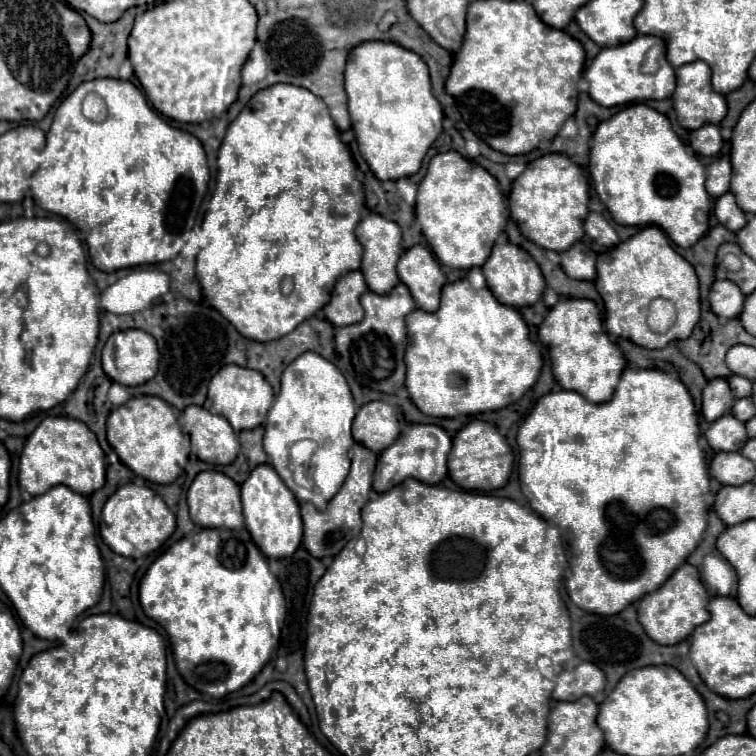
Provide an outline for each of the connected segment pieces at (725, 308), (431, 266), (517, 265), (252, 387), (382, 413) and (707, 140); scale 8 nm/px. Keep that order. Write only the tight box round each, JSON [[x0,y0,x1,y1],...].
[[709,280,743,318],[397,244,445,312],[483,242,545,308],[207,364,273,432],[353,402,399,454],[689,124,723,156]]

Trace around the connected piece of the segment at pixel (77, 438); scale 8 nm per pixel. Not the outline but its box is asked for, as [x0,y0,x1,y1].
[19,416,105,496]

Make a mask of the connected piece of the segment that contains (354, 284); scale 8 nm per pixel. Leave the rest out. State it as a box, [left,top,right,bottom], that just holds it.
[323,270,367,328]

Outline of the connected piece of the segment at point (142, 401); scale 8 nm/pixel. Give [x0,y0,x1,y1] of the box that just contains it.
[107,396,189,484]

